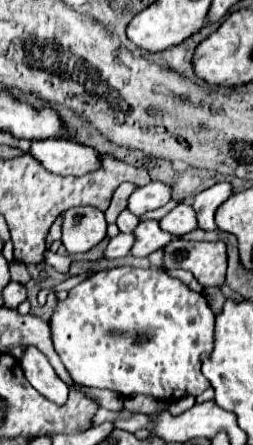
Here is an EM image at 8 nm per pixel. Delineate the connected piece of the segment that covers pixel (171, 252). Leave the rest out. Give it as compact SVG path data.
M173 238L163 252L163 270L187 270L203 288L225 282L227 252L223 242L187 242Z

